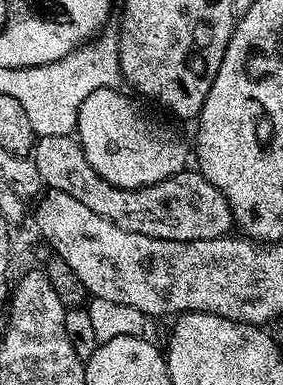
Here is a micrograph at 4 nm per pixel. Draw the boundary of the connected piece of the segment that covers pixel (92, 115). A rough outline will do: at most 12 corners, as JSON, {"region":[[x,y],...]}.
{"region":[[96,89],[75,134],[96,174],[136,190],[186,169],[182,138]]}

